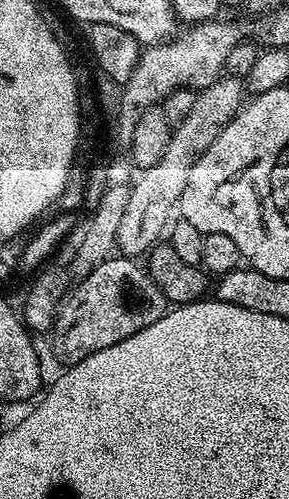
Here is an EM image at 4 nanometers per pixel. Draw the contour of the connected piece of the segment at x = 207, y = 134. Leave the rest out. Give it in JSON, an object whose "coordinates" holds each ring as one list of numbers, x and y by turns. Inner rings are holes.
{"coordinates":[[221,76,214,84,197,93,194,109,186,115,186,120,182,120,182,124,173,129,166,144,166,152,162,152,162,160,158,160,158,164,150,168,139,171,135,175,136,183,131,183,126,212,122,215,122,224,116,237,121,255,133,260,139,259,147,255,148,251,165,237,177,213,190,171,194,169,196,161,208,151,210,144,218,140,221,130,231,124,240,107,245,105,244,94,246,95,245,83,236,76]]}

